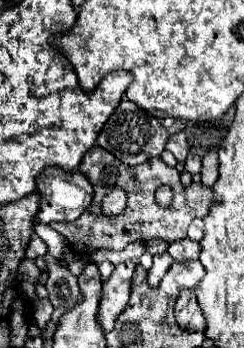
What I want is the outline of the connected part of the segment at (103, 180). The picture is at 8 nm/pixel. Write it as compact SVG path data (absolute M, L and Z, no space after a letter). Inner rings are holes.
M93 145L81 165L79 173L85 173L89 183L93 185L93 201L85 213L73 221L73 223L53 223L51 227L61 233L67 241L71 251L75 253L91 253L97 249L111 249L111 251L123 251L129 243L147 243L151 239L163 239L165 243L173 243L179 239L187 237L187 227L195 217L205 217L209 215L209 207L213 203L213 189L203 185L203 183L191 183L189 187L183 187L179 183L179 171L175 167L169 167L167 163L157 159L149 159L143 165L129 167L121 163L113 153L101 149L99 145ZM161 185L171 185L175 197L169 207L159 207L155 203L153 193ZM115 189L121 189L127 193L127 205L123 213L107 217L101 213L101 201L103 197Z

